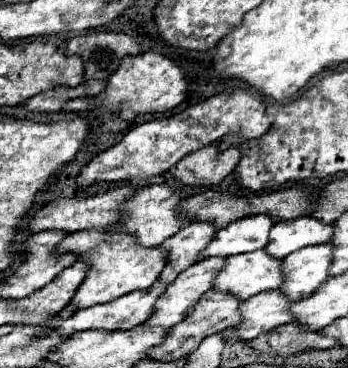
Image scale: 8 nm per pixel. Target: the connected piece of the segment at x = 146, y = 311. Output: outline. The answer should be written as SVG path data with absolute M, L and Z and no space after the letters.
M156 280L156 284L152 284L150 288L144 288L144 290L136 290L136 292L130 292L128 296L120 296L112 302L106 302L106 304L96 304L94 308L84 308L84 310L76 310L76 314L60 324L56 324L54 328L58 332L64 332L66 336L74 334L74 332L82 332L82 330L90 330L90 328L98 328L98 330L120 330L120 328L134 328L136 324L144 324L152 314L154 314L154 304L156 300L164 294L166 290L166 284Z

